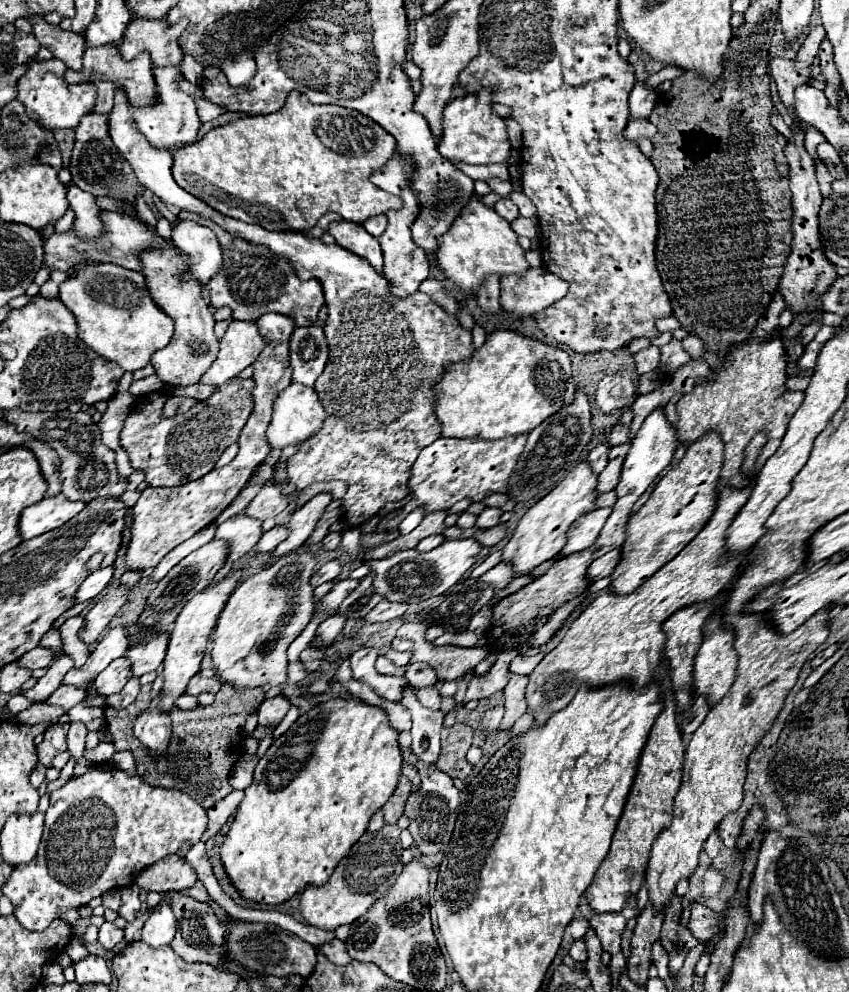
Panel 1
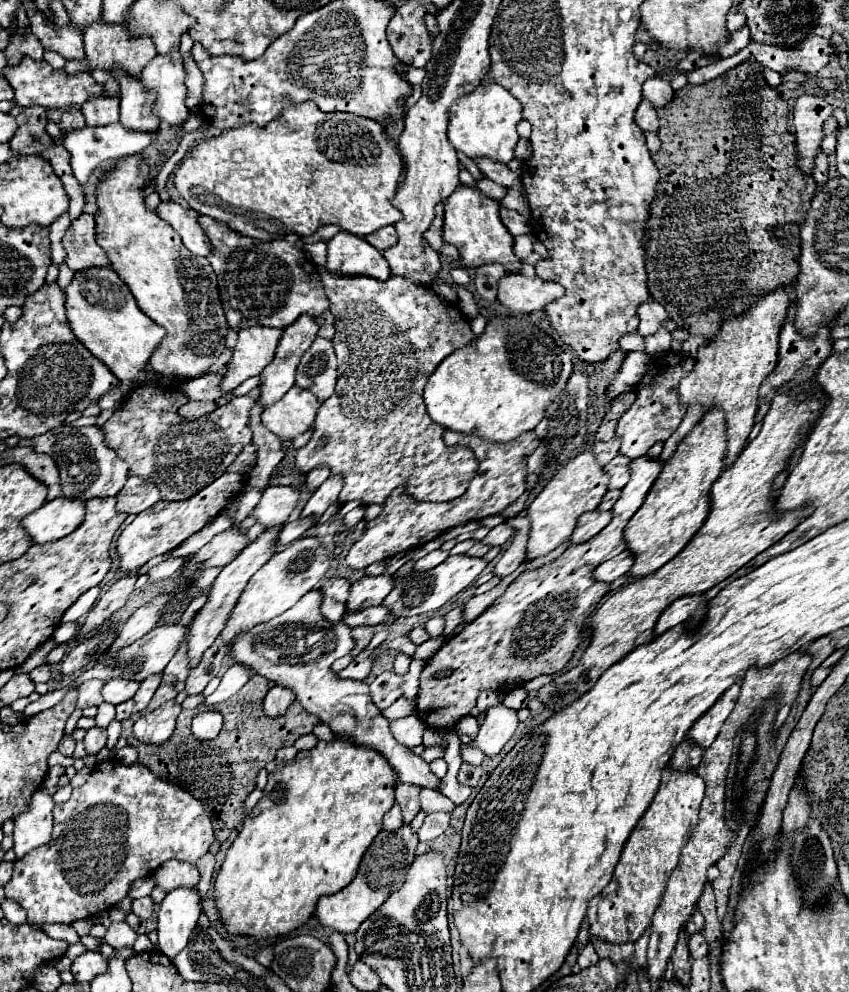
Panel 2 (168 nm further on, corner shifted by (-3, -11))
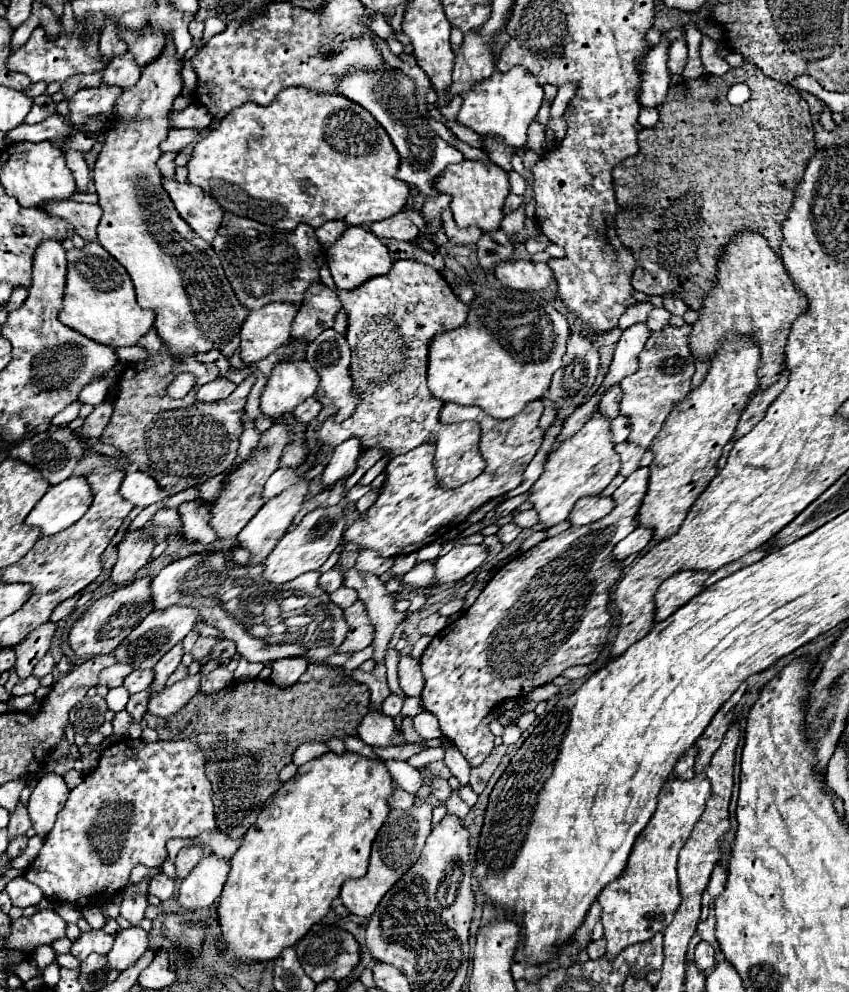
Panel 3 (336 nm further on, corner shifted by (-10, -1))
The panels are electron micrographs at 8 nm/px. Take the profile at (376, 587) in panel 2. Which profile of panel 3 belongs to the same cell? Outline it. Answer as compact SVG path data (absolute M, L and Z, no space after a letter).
M362 550L358 554L358 560L356 560L356 568L362 570L362 572L372 572L376 576L384 574L386 570L390 570L394 566L394 558L382 558L378 556L378 552L374 550Z

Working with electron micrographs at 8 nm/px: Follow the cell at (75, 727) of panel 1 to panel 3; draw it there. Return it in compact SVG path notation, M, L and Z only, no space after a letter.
M126 710L118 712L118 714L116 714L116 718L112 720L114 734L116 734L116 736L122 736L122 734L126 734L126 730L130 728L130 724L132 724L132 716L130 716Z

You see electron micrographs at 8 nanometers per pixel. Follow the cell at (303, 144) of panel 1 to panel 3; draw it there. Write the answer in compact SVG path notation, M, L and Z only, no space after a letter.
M288 88L282 90L270 106L246 102L232 110L228 118L220 120L218 126L194 146L194 156L188 162L188 182L212 194L224 210L282 230L294 230L300 222L318 228L328 220L362 226L398 214L410 198L408 186L394 178L398 164L396 148L362 106L348 102L340 94Z

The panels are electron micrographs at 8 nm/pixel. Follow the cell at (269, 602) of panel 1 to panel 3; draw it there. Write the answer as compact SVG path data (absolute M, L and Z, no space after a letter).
M340 504L336 506L318 506L312 512L308 512L300 524L292 526L282 540L276 544L276 548L268 554L268 558L264 560L264 578L272 584L286 584L290 580L294 580L296 576L310 572L310 570L318 570L328 556L332 554L332 550L342 544L342 534L346 530L346 508L342 508Z

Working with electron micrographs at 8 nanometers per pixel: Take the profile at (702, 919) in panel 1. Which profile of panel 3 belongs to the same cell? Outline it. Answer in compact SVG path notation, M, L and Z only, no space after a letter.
M700 942L694 952L694 964L698 966L698 970L708 972L714 966L714 948L706 942Z

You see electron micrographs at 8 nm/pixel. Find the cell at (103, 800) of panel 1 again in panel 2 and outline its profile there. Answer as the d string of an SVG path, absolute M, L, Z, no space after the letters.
M117 760L97 764L87 784L73 788L71 798L53 808L53 816L55 824L49 844L15 860L13 878L5 884L5 898L21 904L27 912L27 924L33 928L43 928L43 924L73 924L75 920L109 910L127 896L135 880L151 876L171 858L197 864L215 840L211 820L201 802L183 788L157 778L139 762L131 766Z

